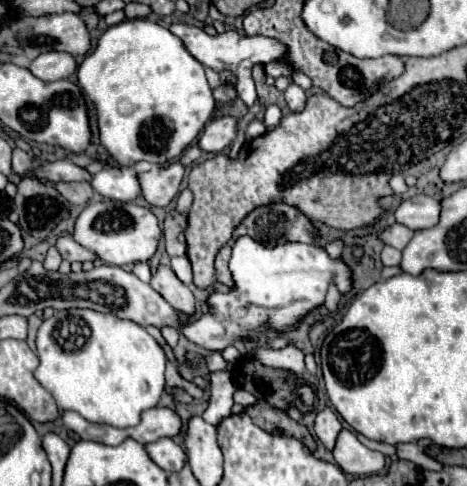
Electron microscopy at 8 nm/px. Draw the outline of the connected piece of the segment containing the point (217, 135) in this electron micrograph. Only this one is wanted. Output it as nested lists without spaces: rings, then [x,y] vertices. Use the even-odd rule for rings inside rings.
[[[219,118],[219,120],[213,120],[205,126],[205,130],[199,134],[197,146],[203,152],[217,154],[217,152],[231,146],[231,142],[235,140],[235,134],[237,134],[235,118]]]

